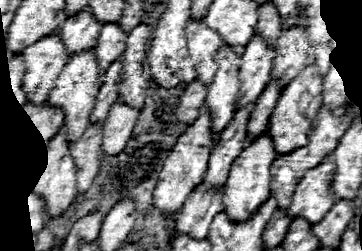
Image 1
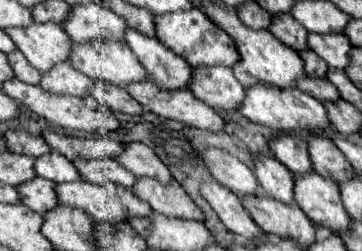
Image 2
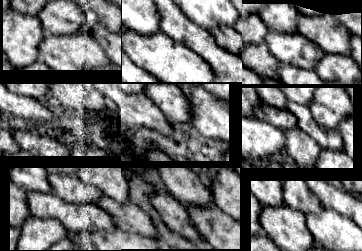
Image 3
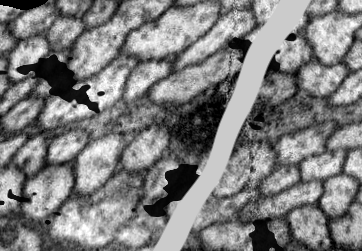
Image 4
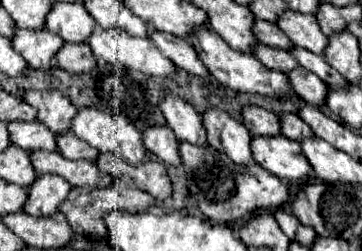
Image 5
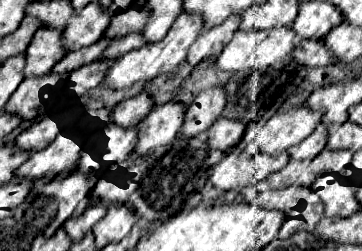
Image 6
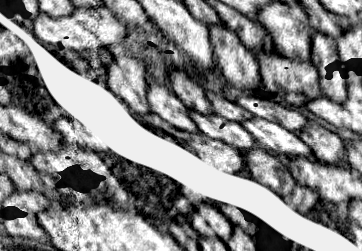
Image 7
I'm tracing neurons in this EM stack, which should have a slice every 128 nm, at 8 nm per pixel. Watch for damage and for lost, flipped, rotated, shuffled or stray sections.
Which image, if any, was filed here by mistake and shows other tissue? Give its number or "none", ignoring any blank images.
none

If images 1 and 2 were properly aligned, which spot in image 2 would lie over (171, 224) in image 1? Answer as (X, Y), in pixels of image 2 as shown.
(252, 136)

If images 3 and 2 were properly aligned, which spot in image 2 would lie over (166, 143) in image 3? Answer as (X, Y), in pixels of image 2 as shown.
(197, 117)

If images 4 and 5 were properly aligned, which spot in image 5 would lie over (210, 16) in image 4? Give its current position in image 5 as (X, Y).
(142, 7)

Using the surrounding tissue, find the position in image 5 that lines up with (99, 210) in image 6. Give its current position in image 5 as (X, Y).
(271, 203)

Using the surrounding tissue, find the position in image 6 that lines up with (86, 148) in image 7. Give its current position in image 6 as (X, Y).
(245, 134)

